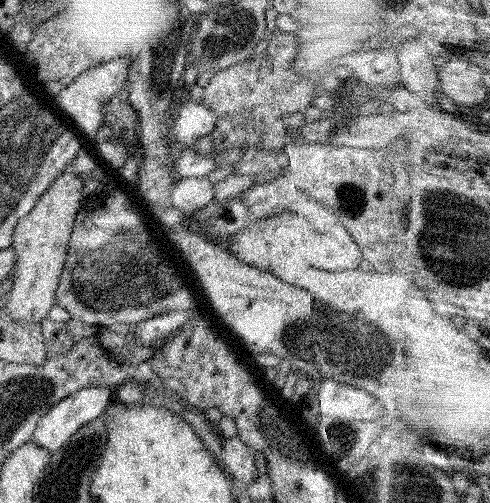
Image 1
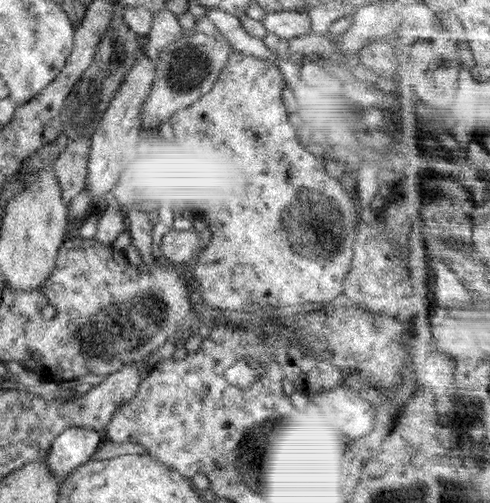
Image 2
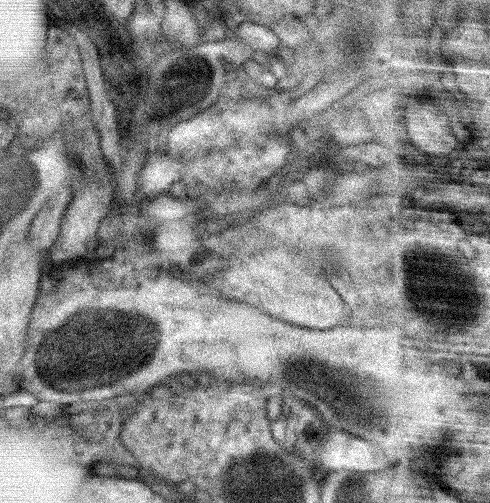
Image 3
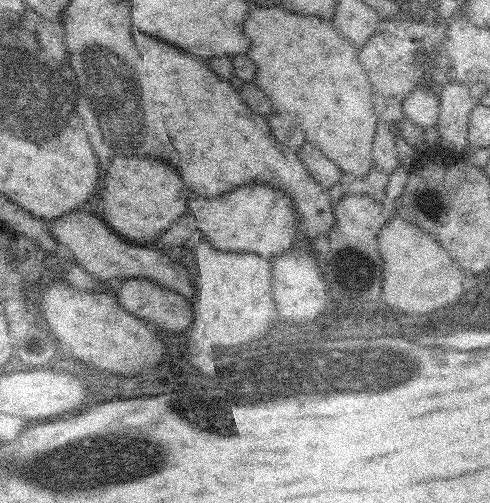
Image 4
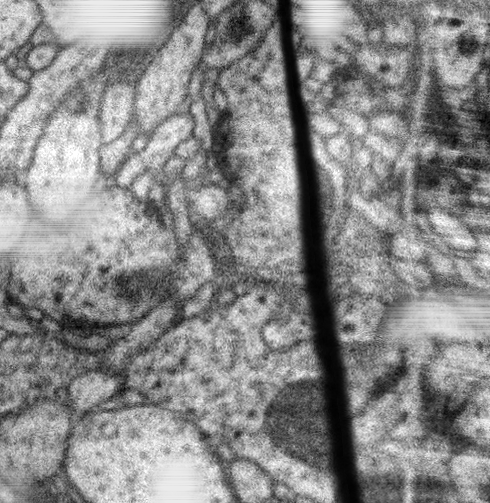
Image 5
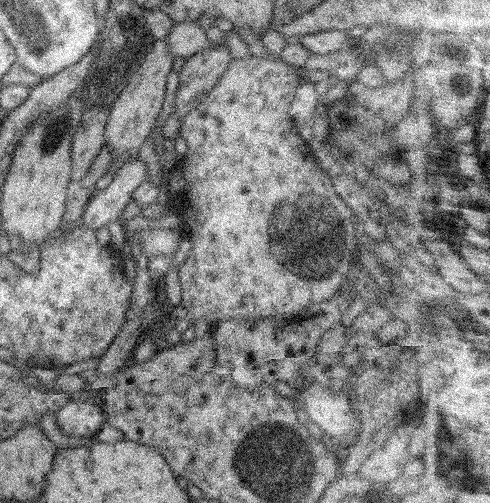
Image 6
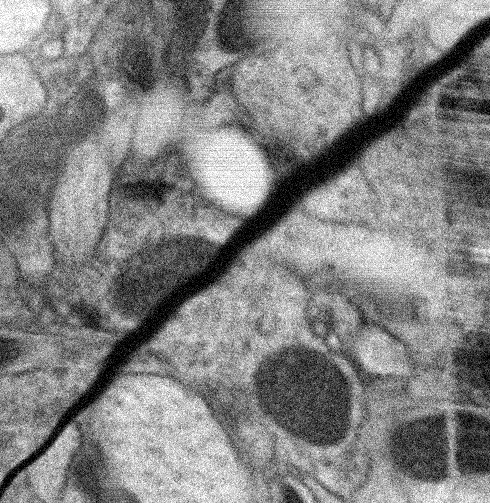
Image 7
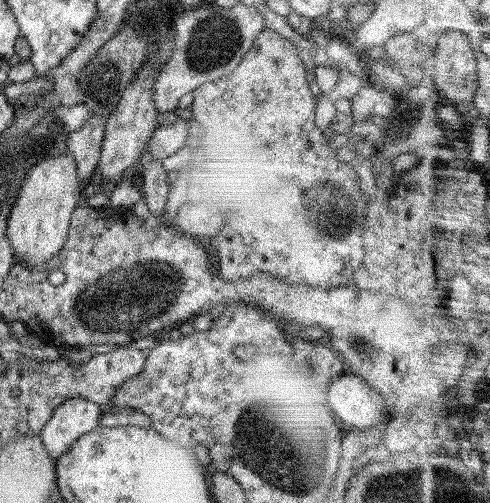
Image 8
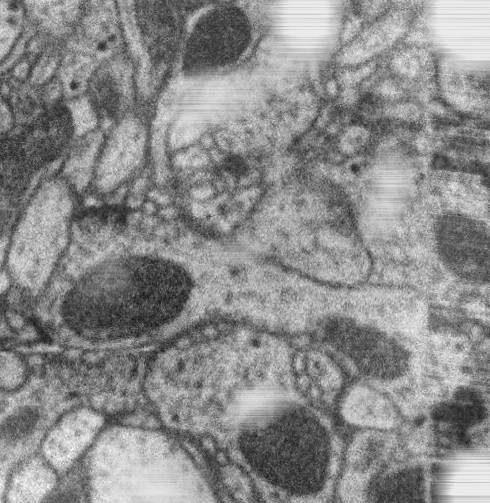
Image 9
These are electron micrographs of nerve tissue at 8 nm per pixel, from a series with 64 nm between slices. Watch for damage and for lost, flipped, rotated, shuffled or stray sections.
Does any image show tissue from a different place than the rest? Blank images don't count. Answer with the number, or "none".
4

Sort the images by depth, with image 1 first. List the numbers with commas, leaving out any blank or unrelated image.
1, 3, 9, 7, 8, 2, 5, 6

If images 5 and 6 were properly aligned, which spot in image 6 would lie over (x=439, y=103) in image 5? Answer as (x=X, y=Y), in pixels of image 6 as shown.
(x=438, y=145)

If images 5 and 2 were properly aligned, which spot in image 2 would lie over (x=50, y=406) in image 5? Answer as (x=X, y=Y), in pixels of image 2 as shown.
(x=36, y=461)

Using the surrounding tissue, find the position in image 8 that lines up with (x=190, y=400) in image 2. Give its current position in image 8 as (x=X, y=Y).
(x=192, y=374)

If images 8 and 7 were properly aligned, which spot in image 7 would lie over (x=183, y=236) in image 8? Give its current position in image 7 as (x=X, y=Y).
(x=229, y=219)

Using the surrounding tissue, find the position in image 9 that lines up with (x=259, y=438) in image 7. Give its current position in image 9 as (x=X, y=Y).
(x=238, y=489)

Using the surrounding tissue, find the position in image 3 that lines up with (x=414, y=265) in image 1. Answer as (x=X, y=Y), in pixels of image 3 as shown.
(x=404, y=318)

